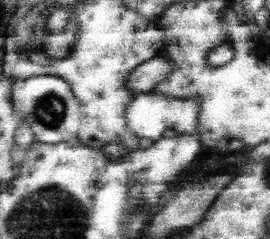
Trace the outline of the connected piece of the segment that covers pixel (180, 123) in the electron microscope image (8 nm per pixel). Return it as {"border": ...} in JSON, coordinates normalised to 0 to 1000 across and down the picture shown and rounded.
{"border":[[[552,389],[500,397],[470,427],[456,460],[456,515],[467,552],[511,586],[559,590],[559,603],[593,586],[619,540],[644,540],[659,561],[730,561],[719,536],[715,439],[700,423],[619,418],[596,397]]]}

